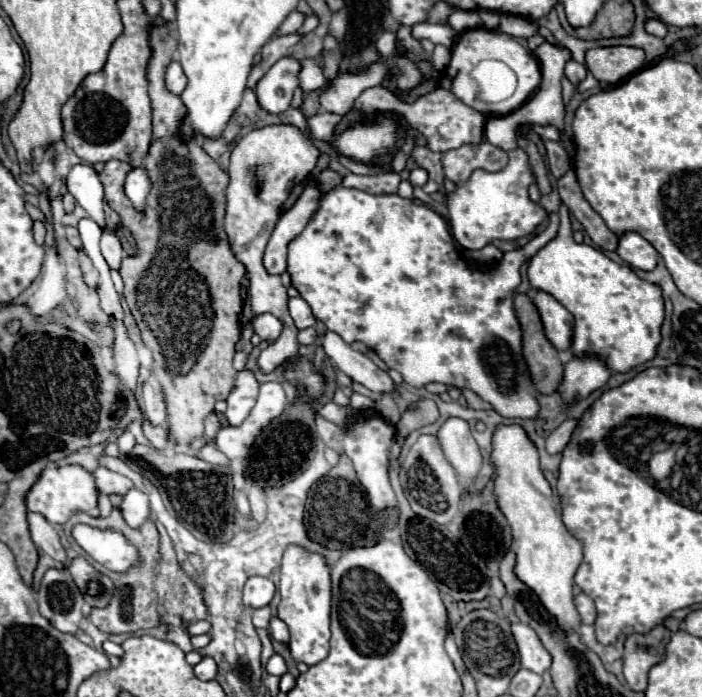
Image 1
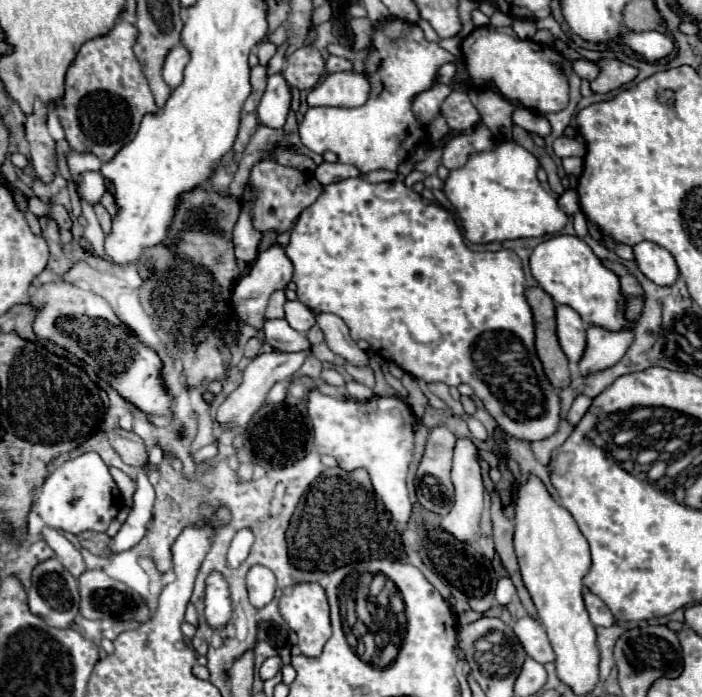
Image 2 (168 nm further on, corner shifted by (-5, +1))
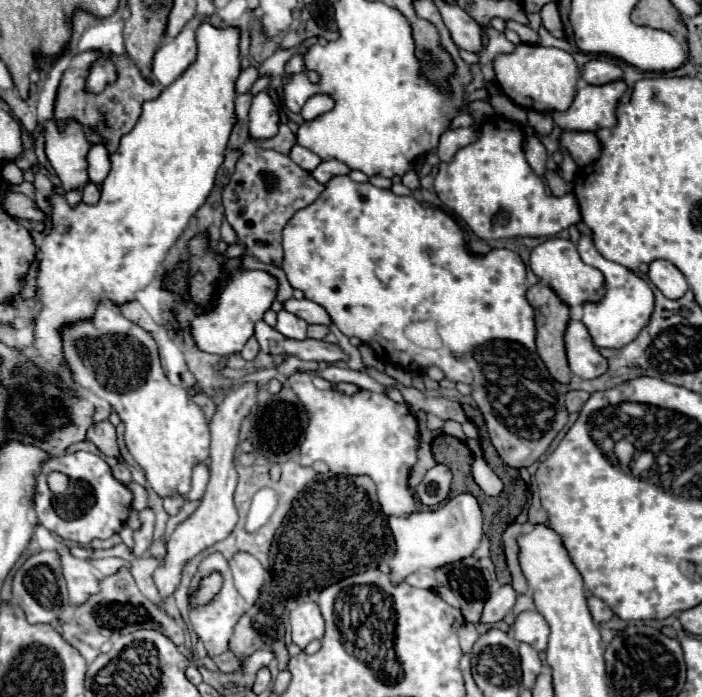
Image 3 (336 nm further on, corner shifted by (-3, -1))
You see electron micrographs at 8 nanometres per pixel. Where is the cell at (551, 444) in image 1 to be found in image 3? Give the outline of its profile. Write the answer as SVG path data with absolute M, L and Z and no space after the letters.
M572 390L566 394L566 408L568 412L580 412L580 408L584 406L584 402L588 400L588 392L584 390Z

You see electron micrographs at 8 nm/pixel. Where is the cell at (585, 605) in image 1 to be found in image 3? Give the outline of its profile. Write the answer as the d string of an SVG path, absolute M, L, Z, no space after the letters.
M594 596L588 598L588 608L590 608L590 614L592 614L592 618L594 618L596 624L608 622L614 616L614 612L608 608L608 604L602 602L600 598L594 598Z

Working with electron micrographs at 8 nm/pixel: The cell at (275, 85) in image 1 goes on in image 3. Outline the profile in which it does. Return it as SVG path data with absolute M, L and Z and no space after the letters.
M268 92L256 94L250 108L250 138L266 140L276 136L278 122L280 122L278 110Z

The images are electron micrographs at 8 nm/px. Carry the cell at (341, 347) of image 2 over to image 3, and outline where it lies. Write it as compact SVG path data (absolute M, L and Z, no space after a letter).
M290 298L290 300L286 300L282 306L284 306L284 310L296 314L298 318L306 320L308 324L326 324L326 326L330 324L328 312L326 312L320 304L316 304L316 302L312 302L312 300L306 300L306 298L302 298L302 300Z

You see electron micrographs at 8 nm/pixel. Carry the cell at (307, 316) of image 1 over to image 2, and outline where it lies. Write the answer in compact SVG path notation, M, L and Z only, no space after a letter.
M290 300L286 302L286 320L288 324L298 330L298 332L308 332L314 324L316 324L316 318L314 318L314 312L308 310L302 302L298 300Z

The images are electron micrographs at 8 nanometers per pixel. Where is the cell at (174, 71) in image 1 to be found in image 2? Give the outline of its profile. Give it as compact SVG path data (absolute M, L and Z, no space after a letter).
M176 46L168 52L164 68L162 68L162 76L170 88L180 86L186 64L188 64L188 50L184 50L184 46Z

